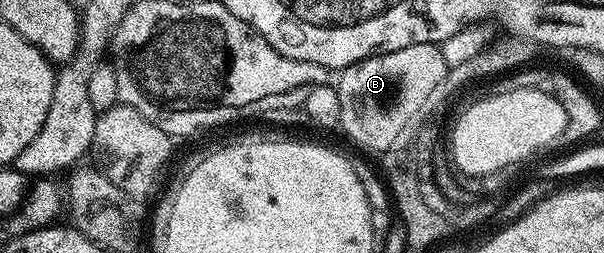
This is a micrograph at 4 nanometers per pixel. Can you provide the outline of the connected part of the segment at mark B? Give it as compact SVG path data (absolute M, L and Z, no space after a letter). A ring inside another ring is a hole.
M436 43L407 45L407 49L372 55L344 68L341 80L335 83L341 110L340 130L346 131L365 151L388 151L390 140L398 139L410 126L408 123L422 114L424 102L443 81L446 70L443 53Z

